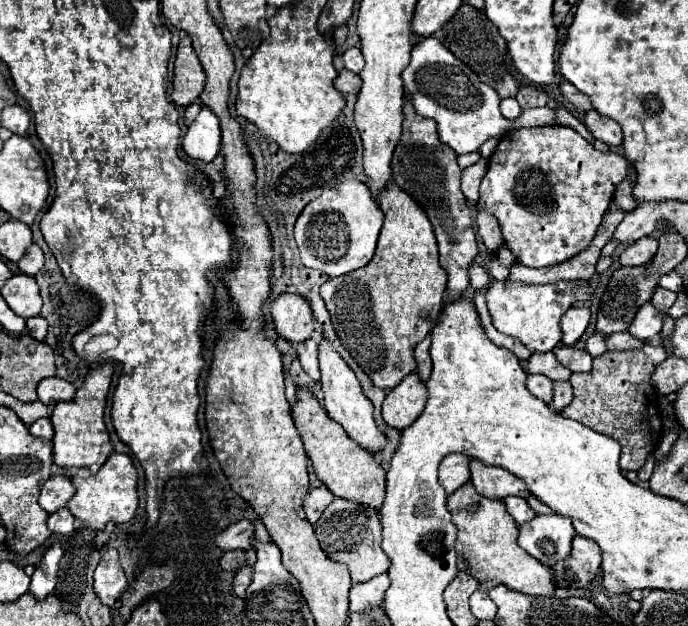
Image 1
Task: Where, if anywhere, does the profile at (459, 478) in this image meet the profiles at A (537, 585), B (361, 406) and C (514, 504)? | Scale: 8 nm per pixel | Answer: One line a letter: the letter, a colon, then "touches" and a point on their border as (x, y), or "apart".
A: touches (458, 487)
B: apart
C: apart

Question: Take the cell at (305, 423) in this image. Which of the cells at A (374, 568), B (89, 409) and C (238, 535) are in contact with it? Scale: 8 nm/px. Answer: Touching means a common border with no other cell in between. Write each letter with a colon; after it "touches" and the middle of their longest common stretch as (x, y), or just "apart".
A: touches (357, 502)
B: apart
C: apart

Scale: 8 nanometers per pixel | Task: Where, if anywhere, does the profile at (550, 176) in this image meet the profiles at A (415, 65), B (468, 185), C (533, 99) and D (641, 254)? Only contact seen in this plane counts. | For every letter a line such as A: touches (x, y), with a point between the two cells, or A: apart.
A: touches (528, 126)
B: touches (481, 182)
C: apart
D: apart

